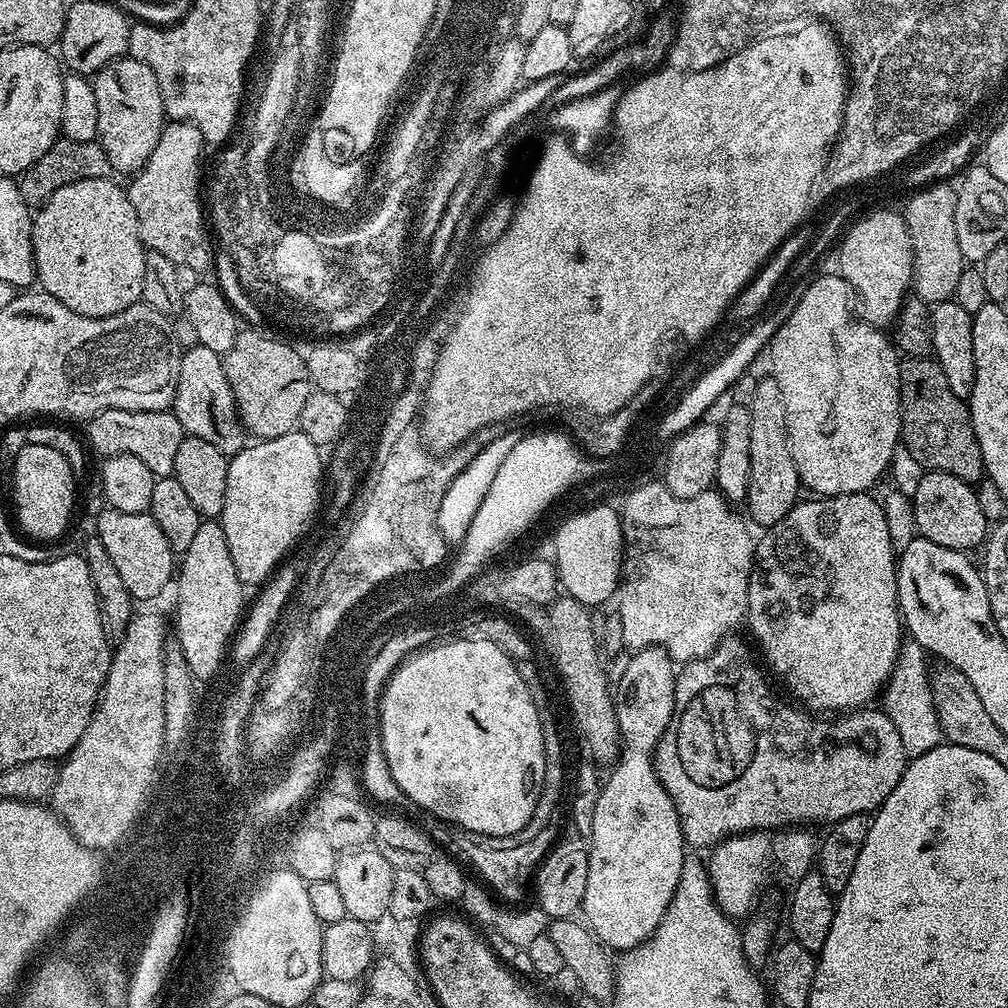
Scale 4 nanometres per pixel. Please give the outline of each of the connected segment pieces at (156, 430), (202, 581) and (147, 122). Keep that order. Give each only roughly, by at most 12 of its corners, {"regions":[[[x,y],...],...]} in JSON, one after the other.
{"regions":[[[102,410],[87,421],[100,455],[172,475],[185,438],[171,412]],[[224,527],[182,553],[175,639],[193,676],[226,660],[246,611]],[[123,56],[92,81],[98,143],[135,174],[166,123],[161,87]]]}

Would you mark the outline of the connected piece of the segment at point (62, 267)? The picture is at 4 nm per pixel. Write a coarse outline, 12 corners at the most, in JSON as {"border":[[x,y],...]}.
{"border":[[115,179],[54,190],[36,280],[106,318],[141,303],[145,246]]}

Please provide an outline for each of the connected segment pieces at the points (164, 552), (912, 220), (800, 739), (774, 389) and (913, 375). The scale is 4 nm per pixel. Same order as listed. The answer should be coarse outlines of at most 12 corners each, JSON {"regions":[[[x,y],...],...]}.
{"regions":[[[147,512],[95,517],[133,601],[174,580],[174,553]],[[933,183],[909,204],[911,291],[955,297],[966,261],[958,192]],[[753,649],[676,678],[654,753],[685,845],[875,813],[910,759]],[[759,377],[747,515],[774,527],[801,499],[782,390]],[[935,358],[898,364],[900,438],[921,469],[985,479],[969,405]]]}

